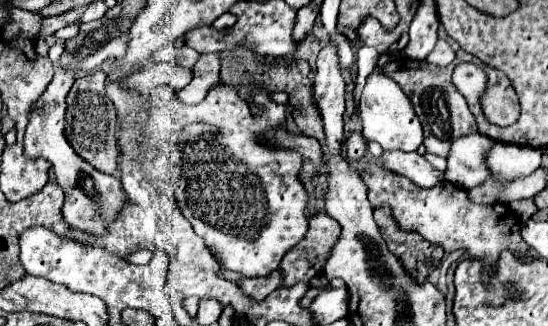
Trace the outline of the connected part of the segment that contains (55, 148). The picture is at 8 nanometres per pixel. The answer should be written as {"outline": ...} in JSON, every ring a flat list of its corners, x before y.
{"outline":[[59,67,55,71,53,81,47,85,45,93,39,97,39,101,31,107,29,111,29,123,25,131,25,149,23,153,27,157,45,157,51,163,51,169,57,177,57,185,65,193,65,203,63,203,63,219,77,231,85,231,89,235,101,237,109,231,109,225,115,221,115,217,121,213,127,193,123,189,121,179,105,175,85,163,71,145,67,143,63,135,63,123,65,123,65,97,75,81,73,71]]}

